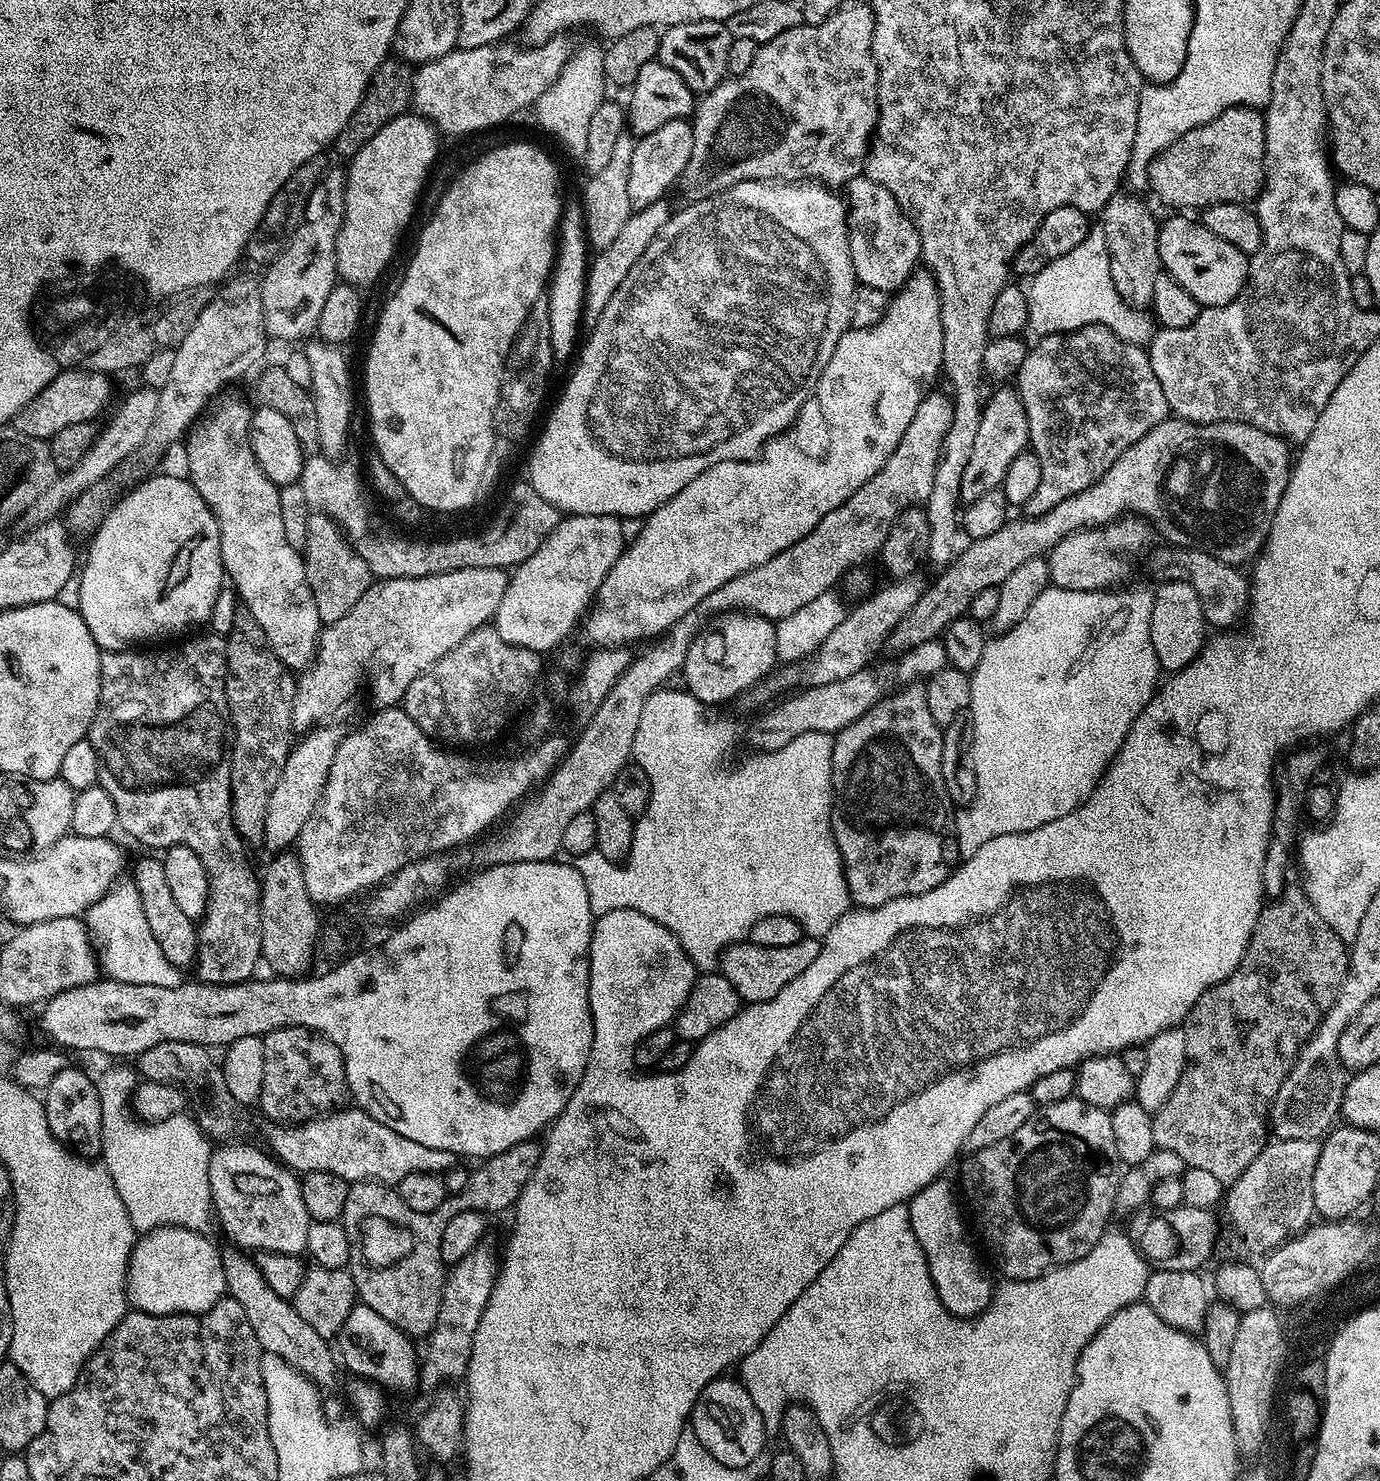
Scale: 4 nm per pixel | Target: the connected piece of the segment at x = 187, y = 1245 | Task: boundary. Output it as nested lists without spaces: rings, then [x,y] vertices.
[[[165,1226],[155,1228],[153,1232],[145,1232],[137,1239],[136,1245],[132,1248],[132,1257],[128,1263],[128,1277],[126,1278],[126,1290],[128,1291],[129,1305],[135,1311],[145,1312],[146,1314],[158,1314],[159,1316],[174,1316],[177,1314],[199,1314],[201,1312],[209,1312],[219,1300],[225,1295],[226,1289],[224,1286],[224,1257],[221,1249],[215,1248],[210,1241],[207,1240],[207,1235],[199,1232],[192,1232],[188,1228],[174,1228]]]

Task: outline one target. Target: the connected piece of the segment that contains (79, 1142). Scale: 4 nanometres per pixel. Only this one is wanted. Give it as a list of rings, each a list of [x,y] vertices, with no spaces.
[[[69,1066],[50,1082],[50,1086],[43,1093],[46,1122],[54,1134],[54,1138],[61,1144],[70,1146],[71,1151],[85,1157],[92,1158],[101,1151],[100,1136],[103,1134],[102,1102],[99,1101],[96,1081],[88,1077],[80,1068]]]

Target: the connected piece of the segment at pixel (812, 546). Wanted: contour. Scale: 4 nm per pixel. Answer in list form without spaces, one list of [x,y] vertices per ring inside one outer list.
[[[929,391],[924,397],[910,426],[906,426],[906,434],[902,434],[902,442],[894,454],[890,454],[886,466],[882,466],[882,470],[874,474],[862,490],[850,494],[838,510],[830,510],[830,514],[826,514],[826,518],[822,518],[822,522],[818,522],[806,538],[794,542],[794,546],[782,550],[782,554],[774,554],[770,562],[754,566],[754,570],[746,570],[738,574],[738,578],[730,578],[730,582],[726,582],[726,586],[718,586],[714,594],[706,594],[706,598],[702,598],[690,614],[678,618],[663,638],[648,646],[653,648],[646,649],[641,656],[633,659],[622,678],[614,682],[610,694],[602,698],[602,706],[598,706],[591,720],[581,727],[584,729],[576,744],[574,740],[564,759],[539,789],[540,800],[529,799],[523,805],[525,808],[507,821],[508,829],[499,834],[499,839],[489,835],[483,841],[481,865],[551,860],[561,851],[560,843],[566,825],[577,814],[589,811],[598,794],[609,791],[614,778],[618,778],[621,770],[633,759],[638,744],[636,735],[640,732],[640,719],[646,716],[648,698],[657,695],[671,681],[668,679],[683,669],[690,642],[713,616],[721,612],[741,611],[779,622],[794,614],[794,610],[806,606],[806,602],[818,598],[818,594],[835,589],[846,573],[867,565],[867,560],[879,553],[896,519],[907,508],[923,505],[930,498],[936,461],[940,458],[946,430],[950,430],[952,421],[951,395],[936,391]]]

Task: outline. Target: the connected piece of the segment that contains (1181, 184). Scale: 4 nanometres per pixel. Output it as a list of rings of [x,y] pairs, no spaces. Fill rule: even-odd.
[[[1259,108],[1222,110],[1218,118],[1182,134],[1148,167],[1148,188],[1172,210],[1203,210],[1211,204],[1255,201],[1266,184],[1264,113]]]

